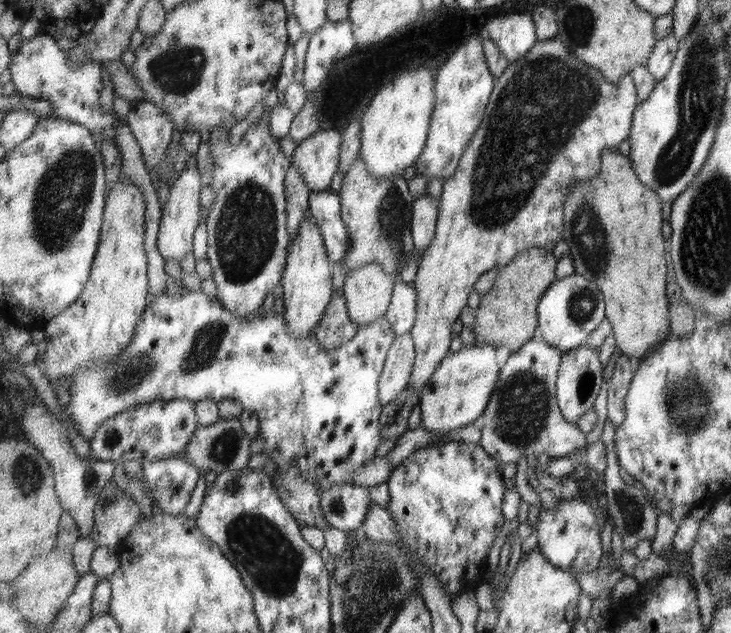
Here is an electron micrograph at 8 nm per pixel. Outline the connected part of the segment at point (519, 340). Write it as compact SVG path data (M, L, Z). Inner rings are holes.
M535 247L499 268L493 289L482 297L481 304L475 309L475 324L470 329L475 335L475 345L491 344L502 348L505 355L526 346L539 330L539 301L558 280L557 264L559 258L551 250Z

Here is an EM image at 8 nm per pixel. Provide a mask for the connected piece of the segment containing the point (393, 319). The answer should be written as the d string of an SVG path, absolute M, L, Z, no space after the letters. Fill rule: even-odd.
M396 281L391 306L386 318L395 329L395 333L403 336L412 332L418 313L418 291L413 284Z

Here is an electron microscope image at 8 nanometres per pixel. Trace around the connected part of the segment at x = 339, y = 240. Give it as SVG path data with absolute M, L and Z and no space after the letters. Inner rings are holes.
M312 191L309 198L309 216L316 219L332 262L343 262L350 254L351 240L347 224L343 221L342 198L337 191Z

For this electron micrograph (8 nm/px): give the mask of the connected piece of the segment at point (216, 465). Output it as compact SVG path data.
M222 418L219 422L209 426L199 425L199 429L195 431L195 437L191 437L191 444L187 445L187 450L182 455L193 466L198 466L204 472L219 475L225 471L248 468L247 464L251 458L249 452L251 442L240 418L231 418L231 420Z

